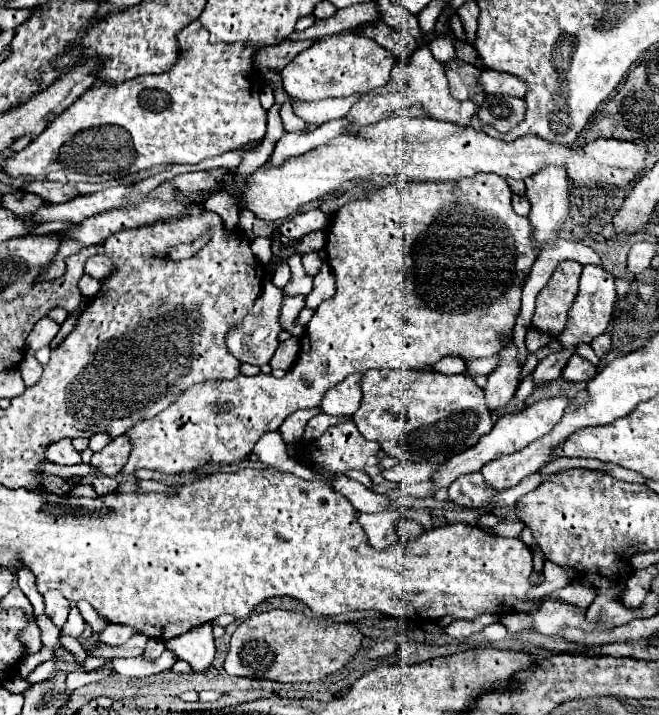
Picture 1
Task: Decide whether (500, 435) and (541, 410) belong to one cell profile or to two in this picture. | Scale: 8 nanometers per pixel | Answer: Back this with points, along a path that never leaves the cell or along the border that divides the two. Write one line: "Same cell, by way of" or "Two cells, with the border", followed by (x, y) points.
Same cell, by way of (525, 422)

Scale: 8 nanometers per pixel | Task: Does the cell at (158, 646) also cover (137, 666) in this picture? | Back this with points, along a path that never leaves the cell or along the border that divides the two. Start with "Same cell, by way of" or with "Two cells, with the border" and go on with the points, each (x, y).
Two cells, with the border (142, 654), (145, 658), (157, 659), (158, 657), (160, 657), (160, 655), (162, 655), (162, 653), (164, 653), (164, 651), (167, 650)

